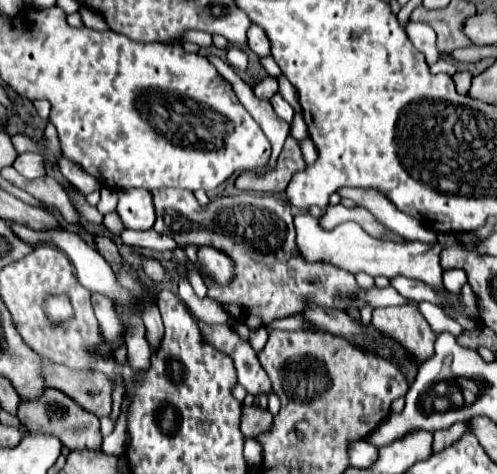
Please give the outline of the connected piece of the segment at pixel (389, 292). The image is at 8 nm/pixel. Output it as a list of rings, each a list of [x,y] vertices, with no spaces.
[[[373,286],[373,288],[369,288],[369,290],[361,290],[361,298],[363,298],[363,302],[369,304],[371,308],[401,306],[401,304],[407,302],[407,300],[405,300],[401,294],[397,294],[391,286],[387,286],[387,288],[377,288],[377,286]]]

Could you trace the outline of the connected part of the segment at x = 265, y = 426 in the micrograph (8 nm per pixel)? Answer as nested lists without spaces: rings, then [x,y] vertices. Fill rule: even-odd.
[[[243,406],[241,414],[241,432],[245,438],[253,438],[261,432],[267,432],[271,428],[273,416],[269,410],[263,410],[259,406]]]

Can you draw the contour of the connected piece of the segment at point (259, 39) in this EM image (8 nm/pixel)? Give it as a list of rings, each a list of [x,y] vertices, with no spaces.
[[[257,24],[249,28],[249,42],[247,42],[247,46],[249,46],[259,58],[265,58],[265,56],[271,54],[271,42],[269,42],[265,30],[261,30]]]

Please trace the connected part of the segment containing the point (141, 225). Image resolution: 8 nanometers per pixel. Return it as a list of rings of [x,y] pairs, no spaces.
[[[119,190],[117,212],[131,230],[149,230],[155,224],[155,206],[149,190]]]

